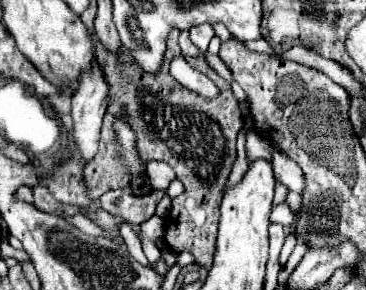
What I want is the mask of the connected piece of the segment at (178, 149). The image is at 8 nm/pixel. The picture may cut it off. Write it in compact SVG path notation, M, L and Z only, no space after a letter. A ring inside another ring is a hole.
M172 30L166 40L166 52L158 74L144 72L128 48L120 46L118 52L110 52L102 46L102 42L94 36L94 54L102 68L104 80L108 82L108 108L104 114L102 124L102 140L98 156L84 168L84 186L90 200L98 200L104 192L116 188L130 186L130 170L122 164L118 156L118 142L114 134L114 122L122 118L130 124L136 134L136 150L142 164L150 160L168 162L174 172L178 174L180 182L184 184L186 192L172 200L170 216L166 216L166 244L174 252L190 252L196 258L196 264L204 266L206 270L212 268L212 258L216 250L216 234L218 234L218 220L220 220L220 200L222 188L228 180L232 164L236 160L236 136L242 128L242 114L238 108L238 100L234 98L230 84L220 78L202 56L186 58L190 66L200 70L202 74L210 76L216 86L220 88L220 96L216 100L204 100L198 94L186 90L178 84L170 72L170 60L180 54L178 46L178 30Z

